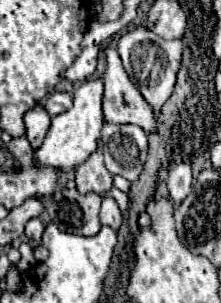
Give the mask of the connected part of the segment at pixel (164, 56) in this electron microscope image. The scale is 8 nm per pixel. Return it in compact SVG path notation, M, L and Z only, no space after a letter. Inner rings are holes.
M138 26L132 32L128 30L126 34L122 34L122 38L118 42L118 54L124 62L128 76L134 78L138 90L144 94L144 98L150 102L150 106L158 112L174 90L176 74L180 70L180 60L182 60L182 42L164 40L164 38L152 34L148 28Z

